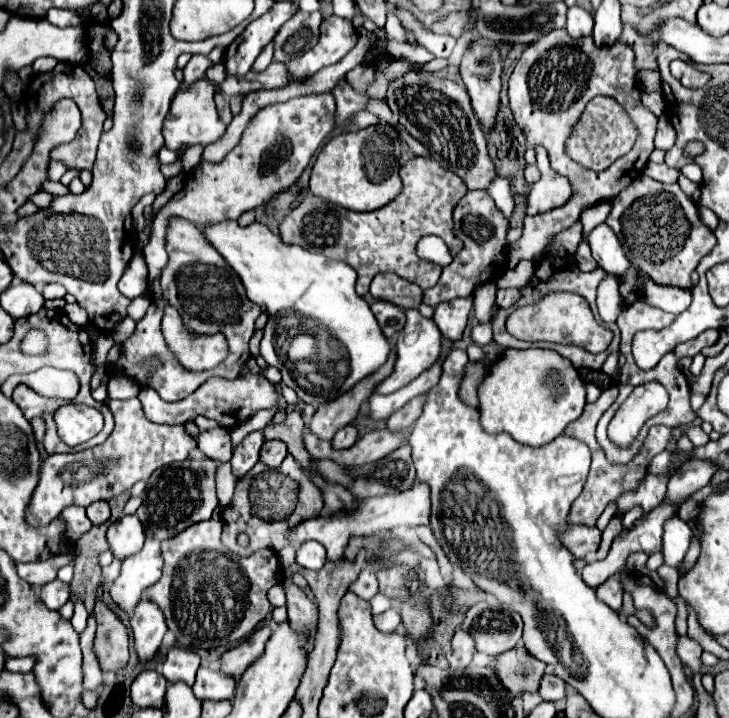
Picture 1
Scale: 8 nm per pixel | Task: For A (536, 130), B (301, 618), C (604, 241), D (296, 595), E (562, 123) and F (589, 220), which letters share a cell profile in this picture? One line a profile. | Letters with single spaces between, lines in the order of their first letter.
A E
B D
C
F

